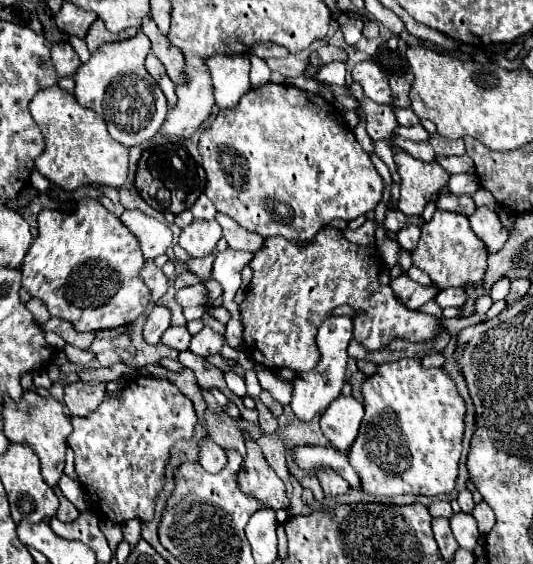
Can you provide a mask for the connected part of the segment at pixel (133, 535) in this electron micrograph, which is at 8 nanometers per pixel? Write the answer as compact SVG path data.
M128 521L122 525L122 533L130 545L136 545L140 541L140 521Z

